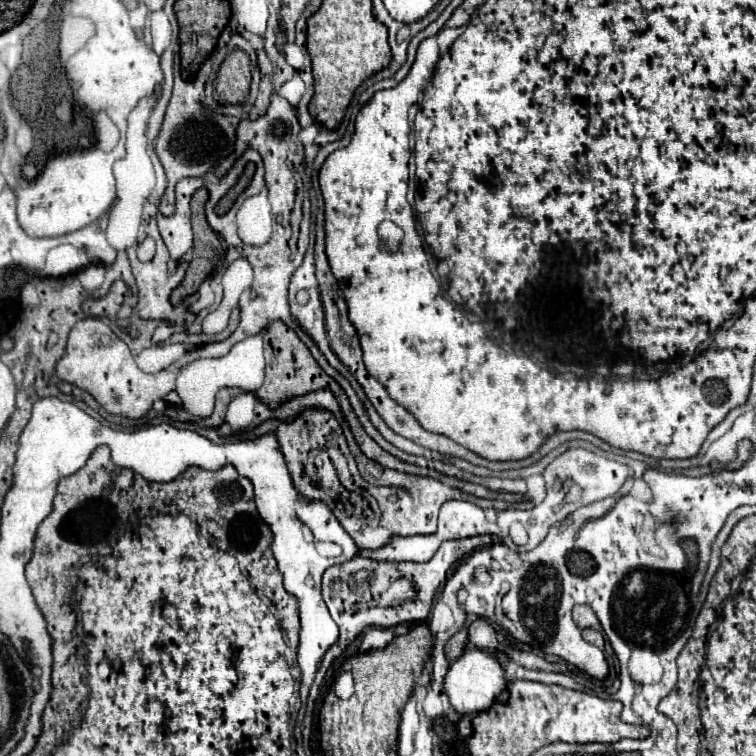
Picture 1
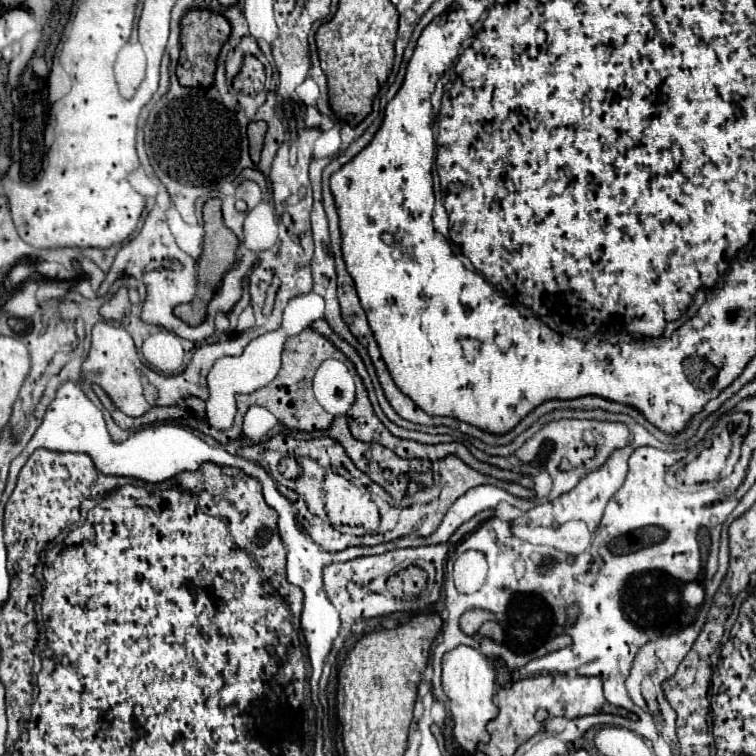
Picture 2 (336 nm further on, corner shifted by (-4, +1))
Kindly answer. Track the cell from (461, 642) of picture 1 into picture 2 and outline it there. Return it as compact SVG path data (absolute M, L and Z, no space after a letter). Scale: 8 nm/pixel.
M468 609L462 617L460 617L460 631L464 635L476 635L480 625L484 621L498 621L494 613L484 611L484 609Z

